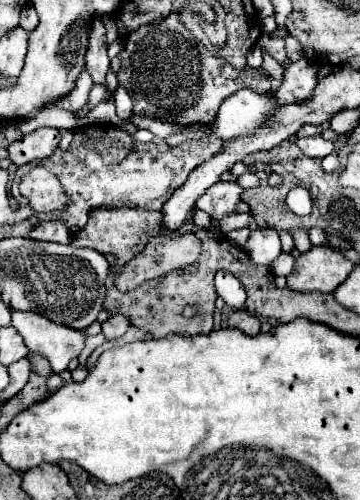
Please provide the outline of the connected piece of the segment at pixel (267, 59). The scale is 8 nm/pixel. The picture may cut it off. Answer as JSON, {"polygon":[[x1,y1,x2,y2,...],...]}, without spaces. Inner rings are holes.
{"polygon":[[263,50,262,68,269,76,275,79,282,79,284,74,284,67,276,61,267,51]]}

